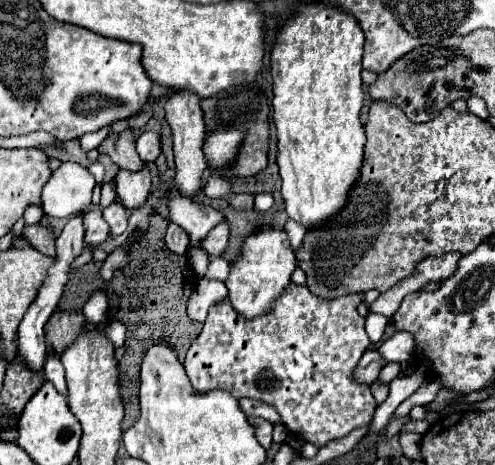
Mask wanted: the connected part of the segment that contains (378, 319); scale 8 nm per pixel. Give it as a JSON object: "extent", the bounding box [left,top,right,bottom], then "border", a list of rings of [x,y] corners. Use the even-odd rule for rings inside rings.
{"extent":[365,314,387,344],"border":[[[369,314],[367,320],[365,320],[365,330],[369,334],[369,340],[373,344],[377,344],[381,338],[383,338],[383,332],[385,332],[385,326],[387,326],[387,318],[381,316],[381,314]]]}

